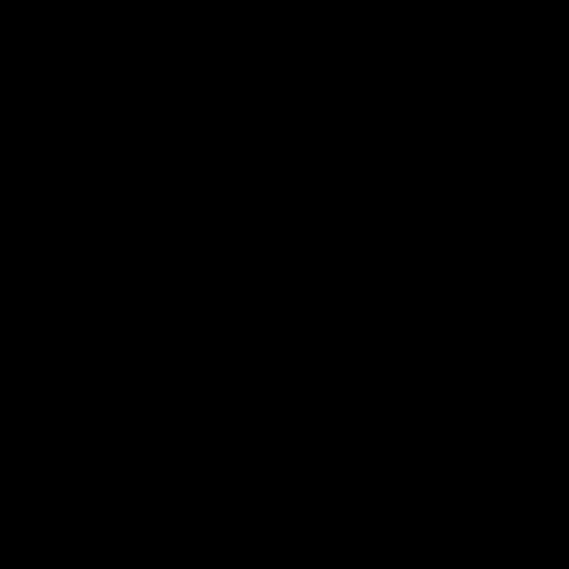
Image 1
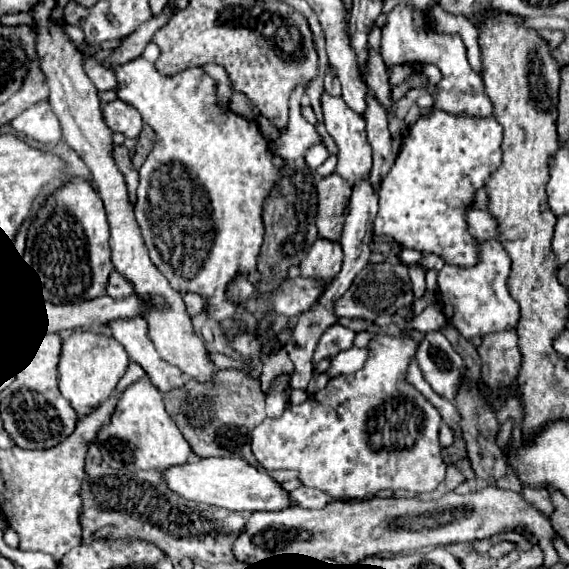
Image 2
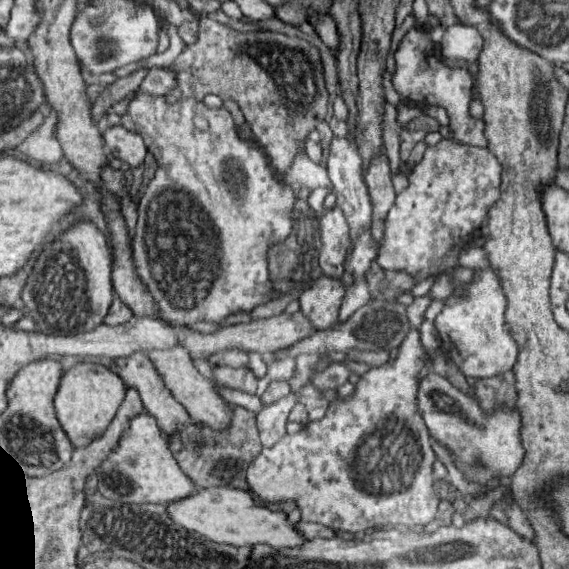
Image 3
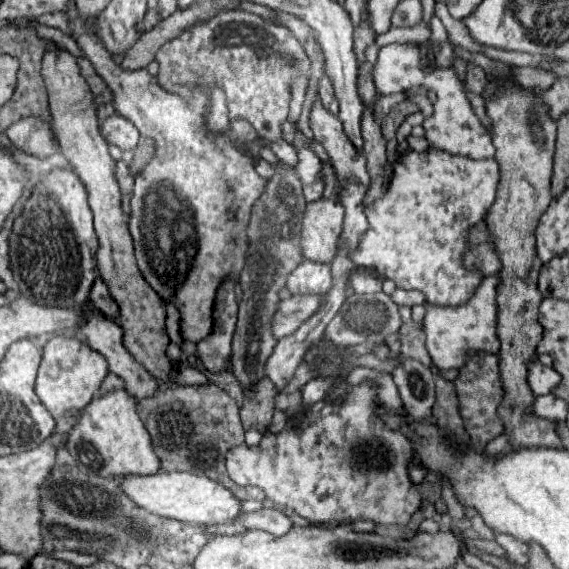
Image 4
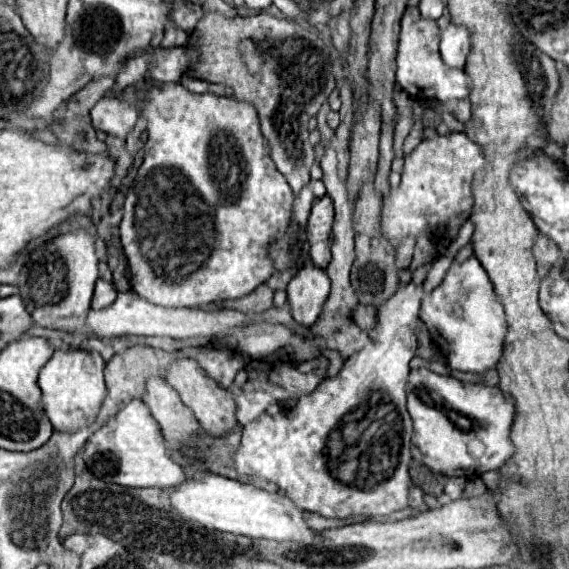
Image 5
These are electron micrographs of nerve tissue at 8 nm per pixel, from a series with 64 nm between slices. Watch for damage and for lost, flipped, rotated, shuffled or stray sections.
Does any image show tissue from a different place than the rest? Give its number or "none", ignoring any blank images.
none

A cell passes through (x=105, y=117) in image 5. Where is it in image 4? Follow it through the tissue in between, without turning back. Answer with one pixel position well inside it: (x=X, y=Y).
(x=118, y=132)

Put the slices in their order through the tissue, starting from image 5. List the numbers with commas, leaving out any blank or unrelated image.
5, 3, 2, 4

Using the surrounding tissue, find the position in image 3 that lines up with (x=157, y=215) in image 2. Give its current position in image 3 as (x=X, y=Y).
(x=158, y=245)

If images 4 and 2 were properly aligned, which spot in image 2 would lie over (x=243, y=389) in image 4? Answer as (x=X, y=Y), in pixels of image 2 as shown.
(x=264, y=370)

